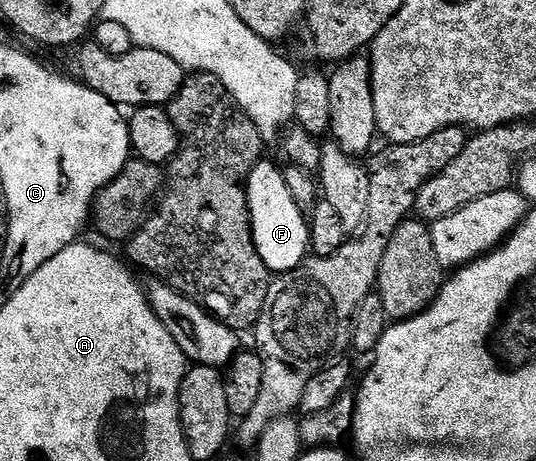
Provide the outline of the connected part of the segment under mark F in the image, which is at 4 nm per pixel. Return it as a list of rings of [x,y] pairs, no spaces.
[[[259,160],[254,165],[254,171],[250,173],[250,179],[246,182],[246,198],[250,202],[250,230],[254,234],[254,243],[258,249],[260,260],[275,275],[289,274],[290,271],[306,261],[310,245],[310,227],[308,225],[307,215],[292,200],[291,193],[288,192],[288,186],[279,167],[274,167],[267,160]]]

